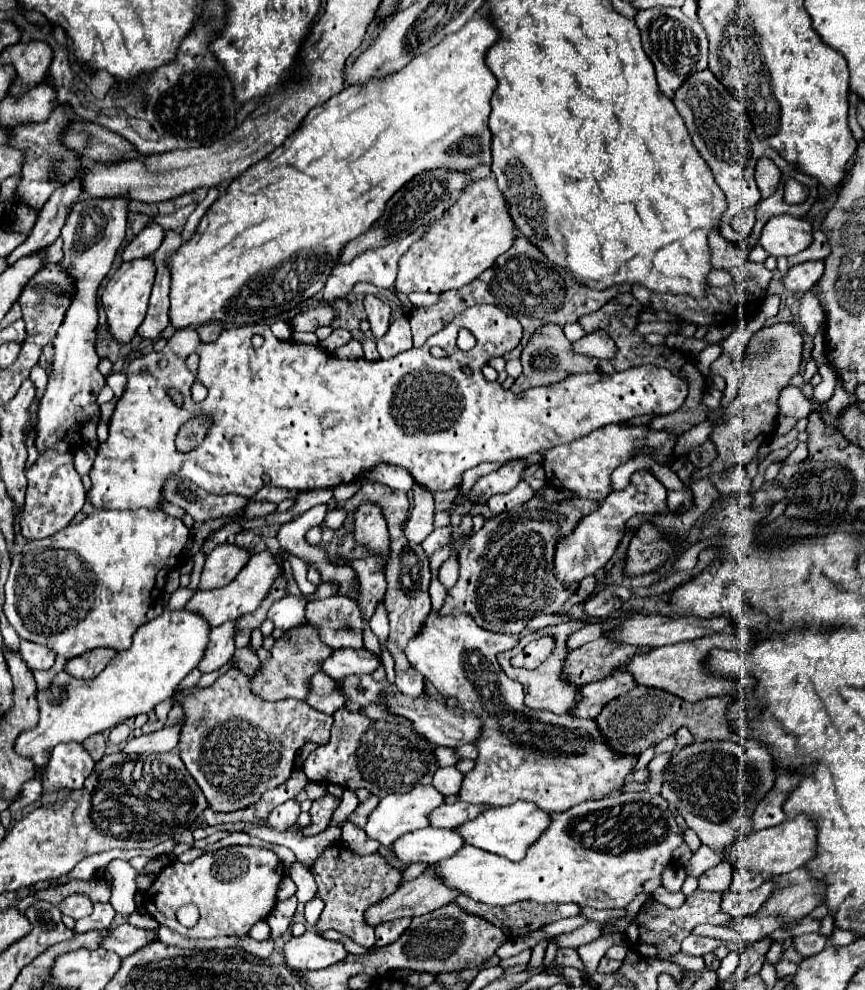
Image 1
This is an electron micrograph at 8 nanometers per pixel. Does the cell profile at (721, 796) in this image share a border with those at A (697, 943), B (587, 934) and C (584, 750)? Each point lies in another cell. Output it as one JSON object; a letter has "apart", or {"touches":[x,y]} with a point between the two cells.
{"A":"apart","B":"apart","C":"apart"}

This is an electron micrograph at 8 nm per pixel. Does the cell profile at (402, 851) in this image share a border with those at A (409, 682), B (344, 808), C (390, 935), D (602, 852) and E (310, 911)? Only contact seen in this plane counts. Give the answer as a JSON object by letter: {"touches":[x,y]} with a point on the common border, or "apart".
{"A":"apart","B":"apart","C":"apart","D":{"touches":[446,857]},"E":"apart"}

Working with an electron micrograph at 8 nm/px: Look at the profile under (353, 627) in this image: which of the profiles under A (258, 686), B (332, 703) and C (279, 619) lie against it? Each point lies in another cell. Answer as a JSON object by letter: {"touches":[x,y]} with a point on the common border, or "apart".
{"A":{"touches":[318,635]},"B":"apart","C":{"touches":[305,612]}}

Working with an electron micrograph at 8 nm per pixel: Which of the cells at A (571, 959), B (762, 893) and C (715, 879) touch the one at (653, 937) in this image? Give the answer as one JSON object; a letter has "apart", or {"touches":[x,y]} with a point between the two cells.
{"A":"apart","B":{"touches":[722,909]},"C":{"touches":[709,891]}}

